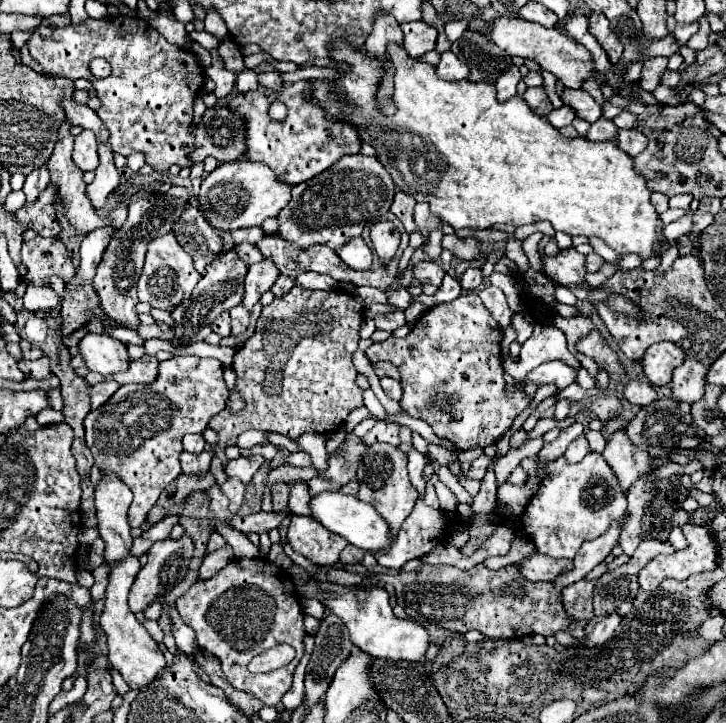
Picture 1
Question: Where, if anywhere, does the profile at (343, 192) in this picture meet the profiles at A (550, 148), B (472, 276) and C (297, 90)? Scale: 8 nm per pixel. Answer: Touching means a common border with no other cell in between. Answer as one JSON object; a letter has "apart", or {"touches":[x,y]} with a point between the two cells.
{"A":{"touches":[387,172]},"B":"apart","C":{"touches":[325,169]}}

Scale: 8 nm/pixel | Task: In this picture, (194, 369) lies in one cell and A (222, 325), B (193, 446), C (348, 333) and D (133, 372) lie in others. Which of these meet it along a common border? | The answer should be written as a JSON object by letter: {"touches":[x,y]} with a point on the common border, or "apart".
{"A":"apart","B":{"touches":[185,435]},"C":{"touches":[213,415]},"D":{"touches":[143,383]}}

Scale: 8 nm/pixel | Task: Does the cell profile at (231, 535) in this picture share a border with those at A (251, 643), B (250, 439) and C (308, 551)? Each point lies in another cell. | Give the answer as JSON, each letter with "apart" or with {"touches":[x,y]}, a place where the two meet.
{"A":{"touches":[247,558]},"B":"apart","C":"apart"}

